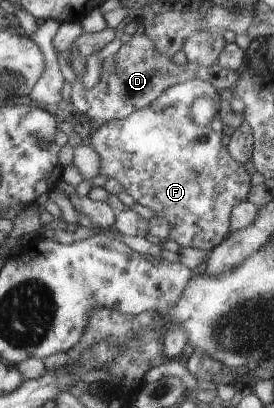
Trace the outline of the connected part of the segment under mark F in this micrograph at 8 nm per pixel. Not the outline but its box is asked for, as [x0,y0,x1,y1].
[86,79,250,250]

